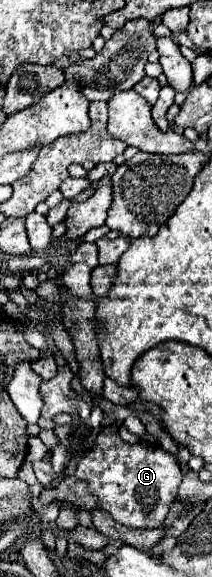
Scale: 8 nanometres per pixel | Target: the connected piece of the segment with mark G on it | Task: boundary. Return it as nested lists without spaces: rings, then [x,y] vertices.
[[[104,431],[96,437],[94,447],[78,461],[76,479],[88,483],[88,491],[100,501],[100,509],[108,511],[116,521],[134,529],[158,529],[168,515],[172,501],[176,499],[182,471],[176,457],[162,447],[150,447],[148,443],[126,443],[116,431]]]

